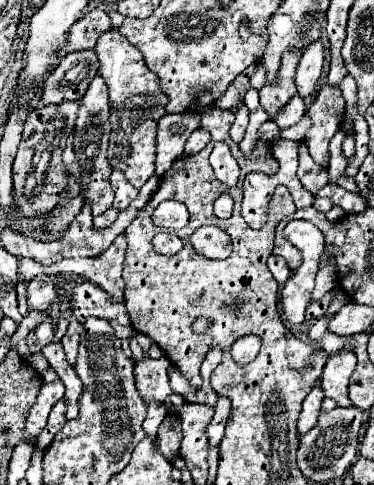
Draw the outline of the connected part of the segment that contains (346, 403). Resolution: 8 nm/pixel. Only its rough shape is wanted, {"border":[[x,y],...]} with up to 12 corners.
{"border":[[350,346],[330,358],[320,378],[324,398],[340,408],[348,398],[356,358]]}

